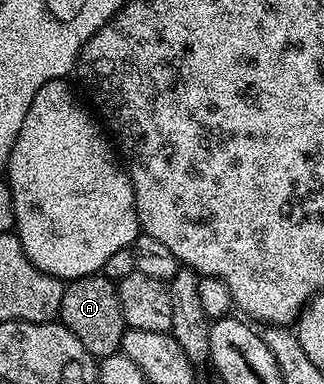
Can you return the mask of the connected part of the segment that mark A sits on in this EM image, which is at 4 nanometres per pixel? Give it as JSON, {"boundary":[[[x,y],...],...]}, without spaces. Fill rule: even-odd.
{"boundary":[[[102,272],[84,278],[72,278],[64,285],[58,321],[69,328],[69,332],[73,332],[73,336],[77,336],[77,340],[81,340],[81,344],[85,344],[85,348],[97,360],[120,353],[121,336],[128,329],[121,312],[119,287]]]}

